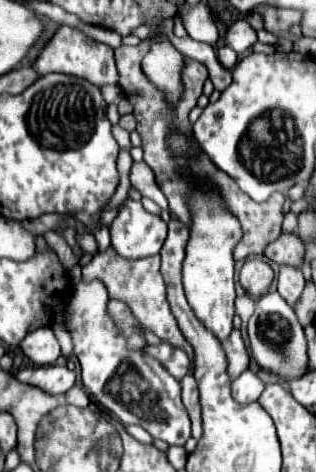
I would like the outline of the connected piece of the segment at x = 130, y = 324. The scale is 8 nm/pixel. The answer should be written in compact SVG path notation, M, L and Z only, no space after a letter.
M111 301L111 303L109 303L109 315L117 321L117 327L125 333L131 349L143 349L143 347L147 345L145 335L141 333L143 325L139 325L139 321L133 317L131 309L129 309L125 303L121 303L121 301Z

